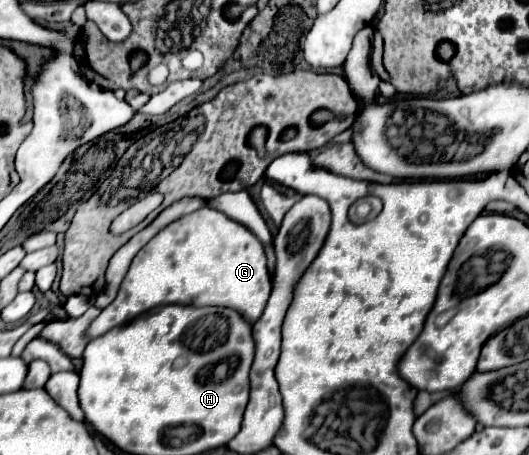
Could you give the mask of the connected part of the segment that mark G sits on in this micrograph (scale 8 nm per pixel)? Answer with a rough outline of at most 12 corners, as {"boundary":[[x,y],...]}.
{"boundary":[[201,207],[133,259],[89,339],[167,303],[251,325],[271,277],[261,241]]}

